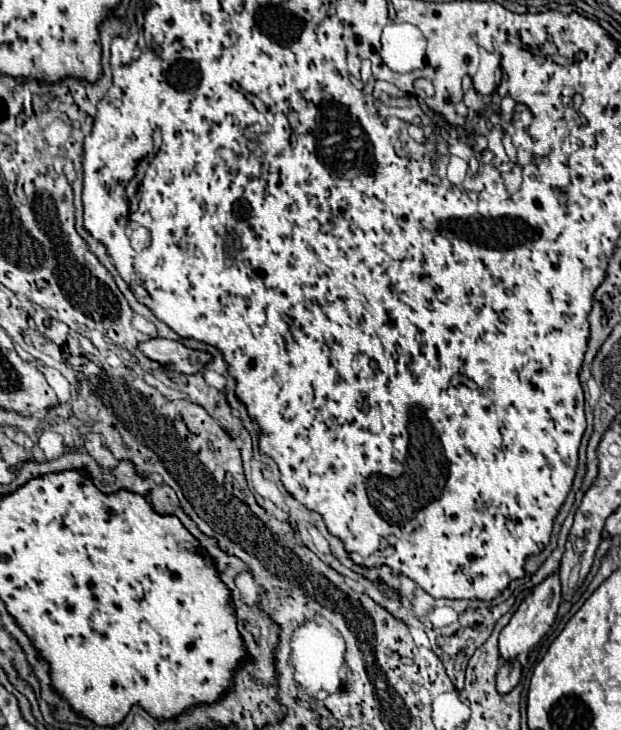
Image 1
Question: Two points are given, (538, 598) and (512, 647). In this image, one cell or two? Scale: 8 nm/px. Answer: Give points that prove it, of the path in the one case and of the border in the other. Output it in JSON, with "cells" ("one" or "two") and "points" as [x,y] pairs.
{"cells":"one","points":[[529,622]]}

